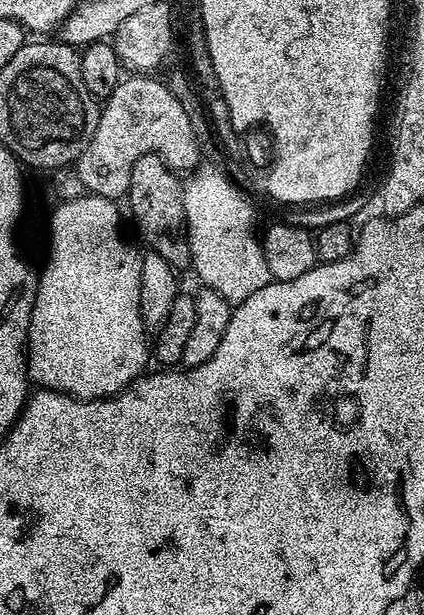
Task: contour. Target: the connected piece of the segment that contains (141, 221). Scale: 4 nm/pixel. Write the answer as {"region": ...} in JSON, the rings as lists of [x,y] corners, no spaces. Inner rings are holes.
{"region":[[[144,155],[139,157],[139,161],[135,161],[135,169],[131,169],[127,196],[129,211],[133,214],[133,223],[137,226],[142,241],[149,246],[148,250],[163,257],[163,261],[167,261],[174,269],[188,268],[191,263],[189,241],[188,238],[183,237],[184,196],[185,189],[178,172],[172,171],[158,155]]]}

